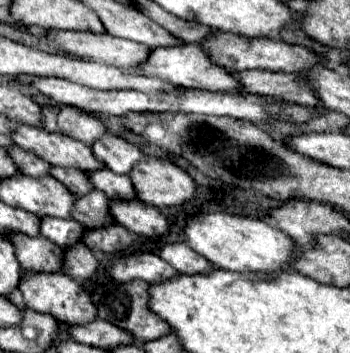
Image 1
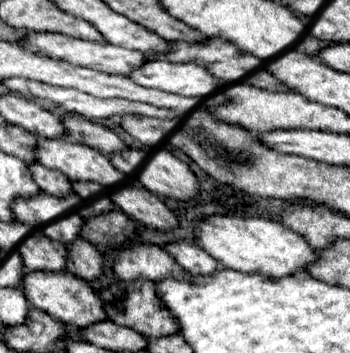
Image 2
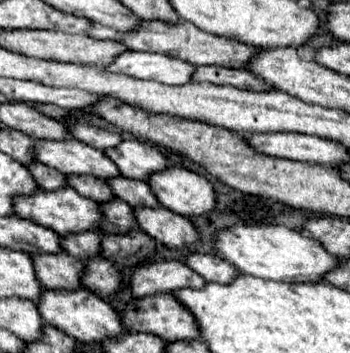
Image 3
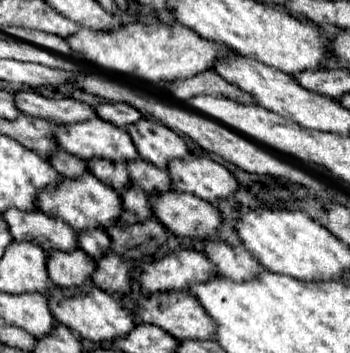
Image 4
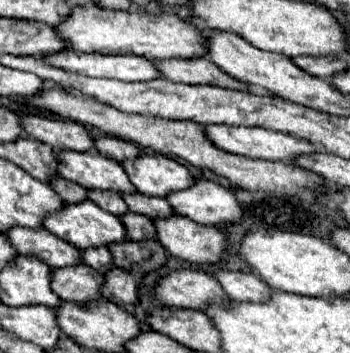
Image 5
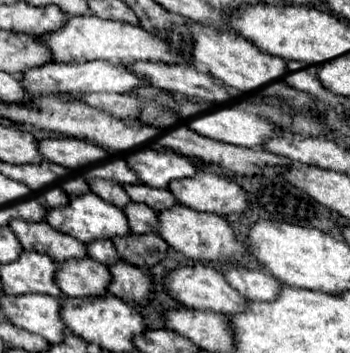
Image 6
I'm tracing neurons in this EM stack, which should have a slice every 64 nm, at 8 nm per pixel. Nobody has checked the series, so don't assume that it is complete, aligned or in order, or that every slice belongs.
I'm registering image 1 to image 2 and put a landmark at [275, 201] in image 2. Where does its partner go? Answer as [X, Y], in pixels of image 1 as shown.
[279, 204]

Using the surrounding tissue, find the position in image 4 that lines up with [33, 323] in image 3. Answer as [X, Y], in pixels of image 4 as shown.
[33, 313]

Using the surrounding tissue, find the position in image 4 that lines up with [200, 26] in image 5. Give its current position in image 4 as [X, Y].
[197, 34]

